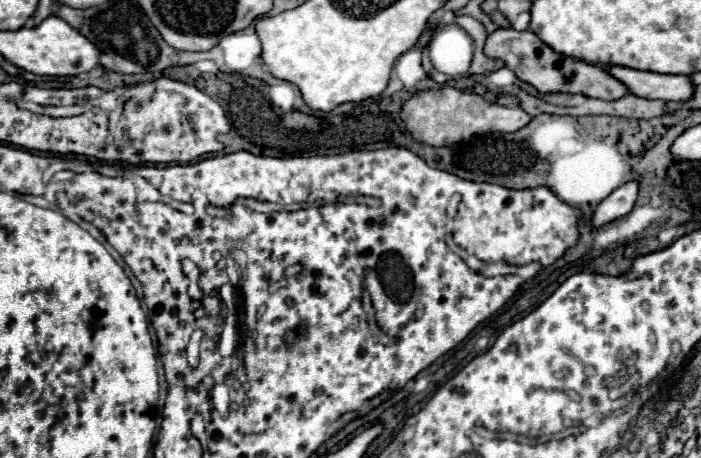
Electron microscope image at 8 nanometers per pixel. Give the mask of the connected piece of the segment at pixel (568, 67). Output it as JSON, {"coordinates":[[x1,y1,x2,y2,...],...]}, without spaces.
{"coordinates":[[498,28,492,32,486,40,484,54,490,58,502,60,514,74,522,80,532,84,538,92,548,94,548,92,568,92,568,94,584,94,590,98,600,98,600,100,618,100,622,98,628,88,612,78,602,66,586,64,584,60,570,60,568,56,562,56,554,52,548,44,542,44,534,32,518,32,514,28]]}

